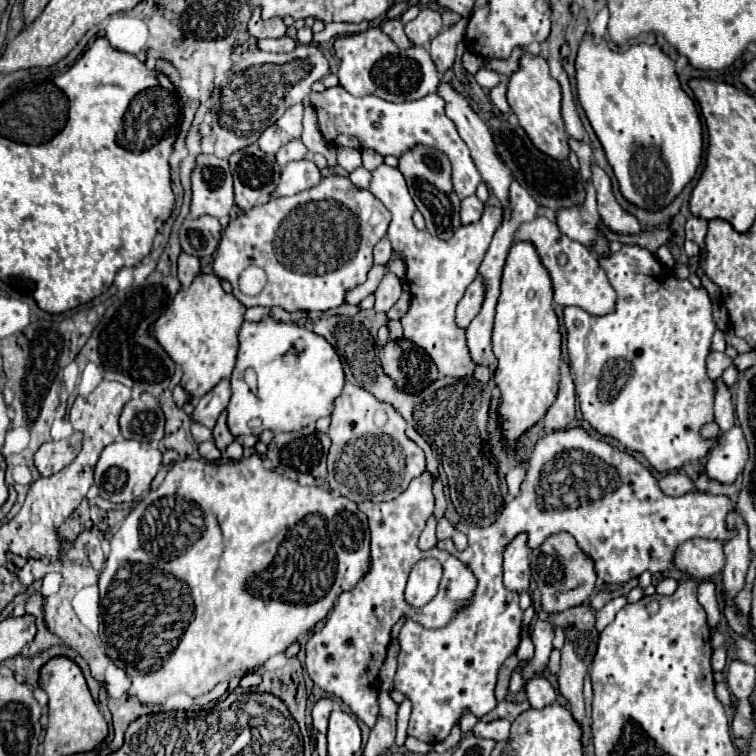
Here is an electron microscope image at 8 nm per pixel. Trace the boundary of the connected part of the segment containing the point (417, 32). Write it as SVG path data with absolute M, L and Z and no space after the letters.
M421 9L419 15L405 25L405 33L413 45L427 47L435 35L443 29L441 15L435 9Z

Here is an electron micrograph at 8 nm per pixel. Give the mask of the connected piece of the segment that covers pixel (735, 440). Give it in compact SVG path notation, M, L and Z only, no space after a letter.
M735 425L727 433L723 433L723 437L717 439L715 447L709 451L705 465L707 475L721 483L733 483L737 475L743 471L747 455L749 455L747 441L743 437L741 427Z

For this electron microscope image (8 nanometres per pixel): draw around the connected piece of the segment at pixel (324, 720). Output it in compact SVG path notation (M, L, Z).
M329 697L325 699L319 699L315 705L313 705L313 725L319 733L327 733L327 723L329 723L329 713L333 709L333 703Z

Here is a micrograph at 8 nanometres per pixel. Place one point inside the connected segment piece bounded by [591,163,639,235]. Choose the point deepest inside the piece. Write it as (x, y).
(612, 215)

